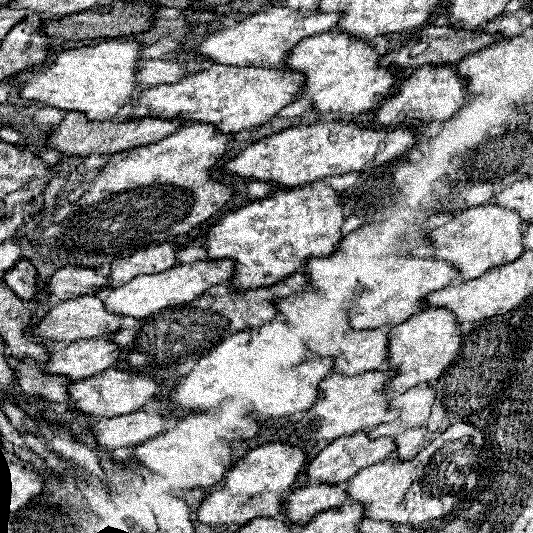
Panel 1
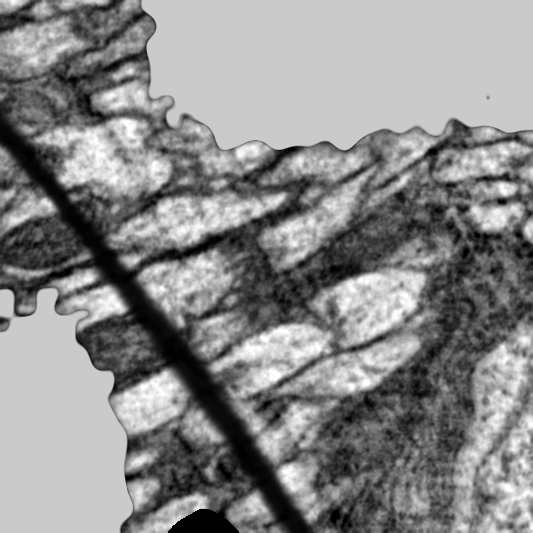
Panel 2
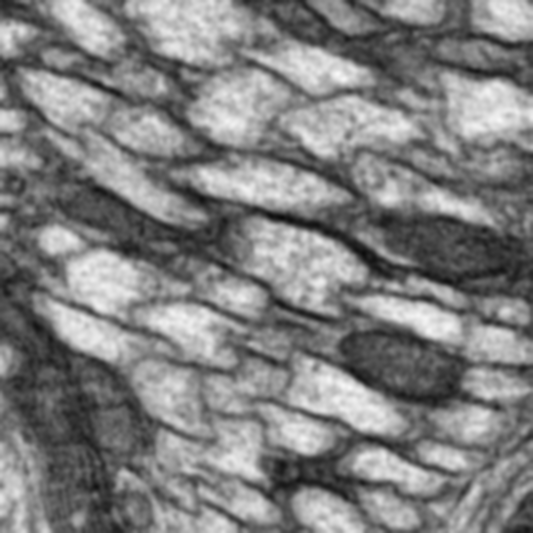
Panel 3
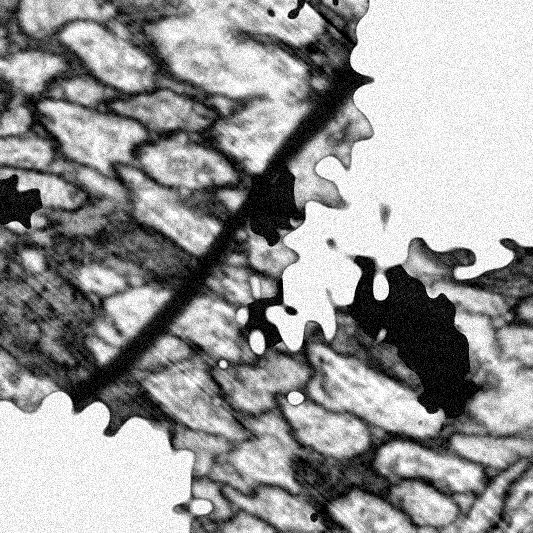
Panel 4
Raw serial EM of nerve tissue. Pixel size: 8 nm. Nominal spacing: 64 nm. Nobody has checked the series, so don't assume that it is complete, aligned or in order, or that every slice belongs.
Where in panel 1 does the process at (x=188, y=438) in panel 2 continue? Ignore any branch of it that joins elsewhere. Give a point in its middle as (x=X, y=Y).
(x=283, y=395)

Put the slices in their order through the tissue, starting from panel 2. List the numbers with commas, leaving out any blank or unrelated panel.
2, 4, 3, 1

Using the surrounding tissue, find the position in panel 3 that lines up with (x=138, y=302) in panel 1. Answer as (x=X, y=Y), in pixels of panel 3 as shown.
(x=426, y=326)

